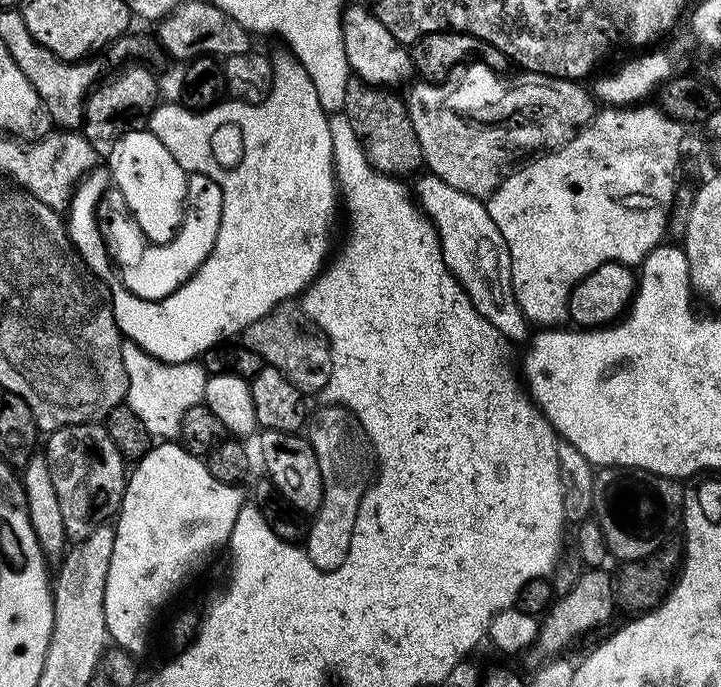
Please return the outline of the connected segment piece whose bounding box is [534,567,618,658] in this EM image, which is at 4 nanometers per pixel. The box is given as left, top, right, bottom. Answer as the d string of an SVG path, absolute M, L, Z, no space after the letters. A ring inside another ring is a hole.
M603 567L588 568L578 578L578 582L574 582L574 590L570 590L564 596L556 596L553 599L551 608L543 613L540 620L540 632L536 636L534 645L535 651L540 651L544 658L556 658L561 655L563 648L568 648L575 642L579 636L584 636L587 632L592 632L595 628L600 627L606 623L612 616L612 611L617 611L618 605L616 603L616 590L614 587L614 580L611 575L607 576Z

